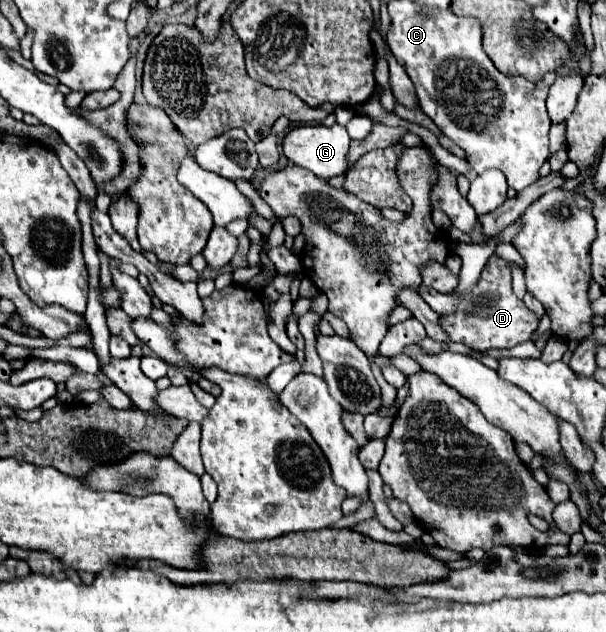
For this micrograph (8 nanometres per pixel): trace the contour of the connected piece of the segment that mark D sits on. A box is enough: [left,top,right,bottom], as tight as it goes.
[438,255,538,353]

